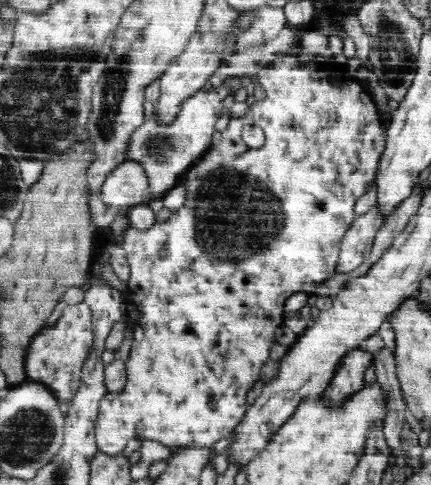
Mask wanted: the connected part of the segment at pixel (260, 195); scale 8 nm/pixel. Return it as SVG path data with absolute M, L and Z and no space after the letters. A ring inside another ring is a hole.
M298 51L277 59L271 65L261 68L255 77L255 82L264 87L266 97L249 106L247 114L241 118L232 117L228 127L221 132L220 143L213 145L202 157L201 162L191 167L182 181L187 190L186 201L183 208L174 211L165 223L154 223L148 229L131 227L125 235L123 248L126 261L130 268L127 296L124 298L124 314L129 319L133 329L133 342L131 352L126 363L127 384L121 396L112 397L110 394L102 400L100 411L95 424L96 449L100 454L108 457L122 456L126 444L135 436L141 440L151 439L166 445L181 445L196 443L198 446L208 448L212 443L229 437L241 424L241 420L249 408L248 383L256 383L260 379L260 370L269 351L275 343L276 329L283 325L283 307L286 298L303 292L312 295L320 283L332 279L338 273L340 257L340 244L346 230L352 226L356 216L354 209L356 201L367 192L371 181L376 177L377 167L381 154L385 149L385 138L382 135L381 115L375 100L362 89L356 81L340 81L328 79L328 75L316 65L300 64L297 59ZM244 125L258 125L265 134L263 147L248 147L242 140Z

